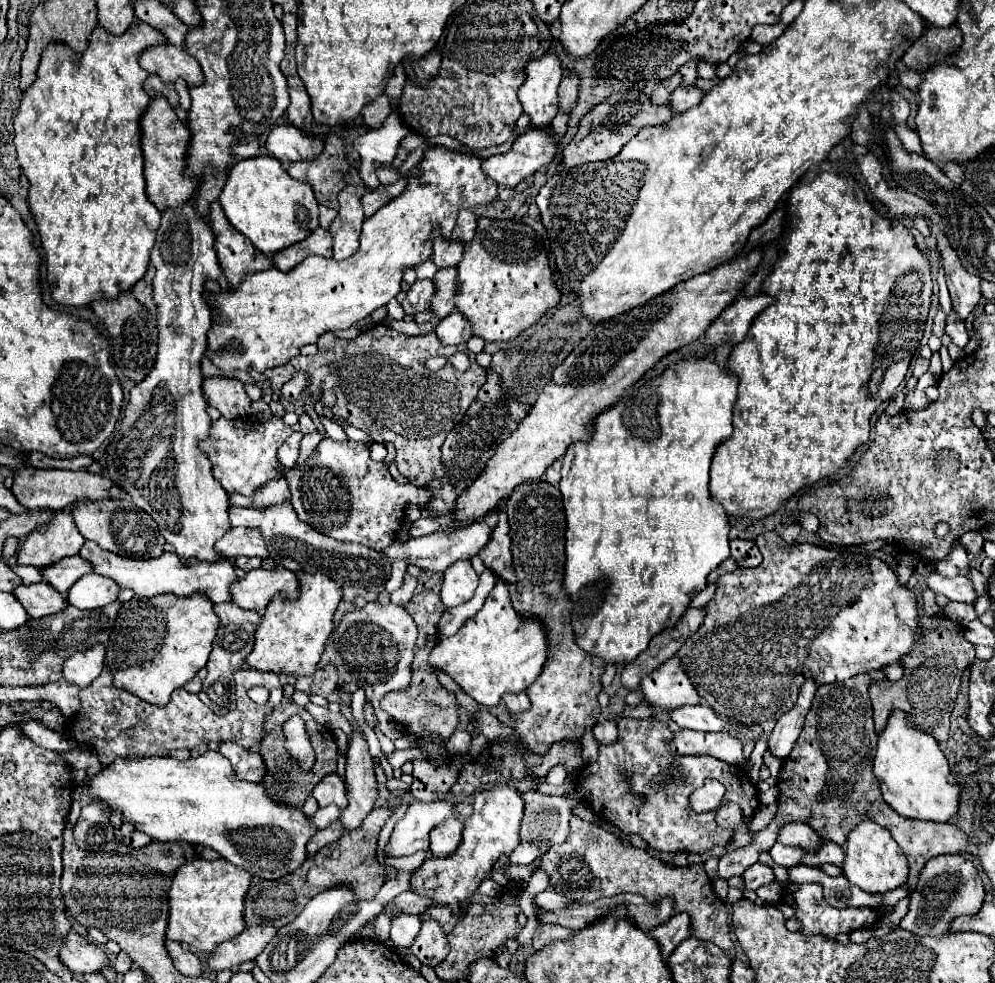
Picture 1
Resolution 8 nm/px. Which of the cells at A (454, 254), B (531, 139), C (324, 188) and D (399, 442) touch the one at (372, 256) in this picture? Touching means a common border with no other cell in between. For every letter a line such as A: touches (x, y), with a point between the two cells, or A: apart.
A: touches (431, 247)
B: touches (488, 175)
C: apart
D: touches (282, 365)

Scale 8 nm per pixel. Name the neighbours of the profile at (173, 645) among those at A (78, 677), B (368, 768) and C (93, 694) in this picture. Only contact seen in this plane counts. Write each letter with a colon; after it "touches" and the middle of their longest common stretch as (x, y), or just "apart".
A: touches (104, 656)
B: apart
C: touches (136, 695)

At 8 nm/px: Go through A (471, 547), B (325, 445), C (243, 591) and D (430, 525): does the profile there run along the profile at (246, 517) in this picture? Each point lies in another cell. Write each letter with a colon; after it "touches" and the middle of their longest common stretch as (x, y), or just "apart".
A: touches (388, 555)
B: touches (329, 535)
C: touches (288, 569)
D: apart

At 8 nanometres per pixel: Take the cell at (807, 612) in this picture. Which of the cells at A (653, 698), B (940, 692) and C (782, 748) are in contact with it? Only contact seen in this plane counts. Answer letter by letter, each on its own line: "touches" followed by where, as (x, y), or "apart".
A: touches (688, 677)
B: touches (917, 639)
C: touches (794, 704)

